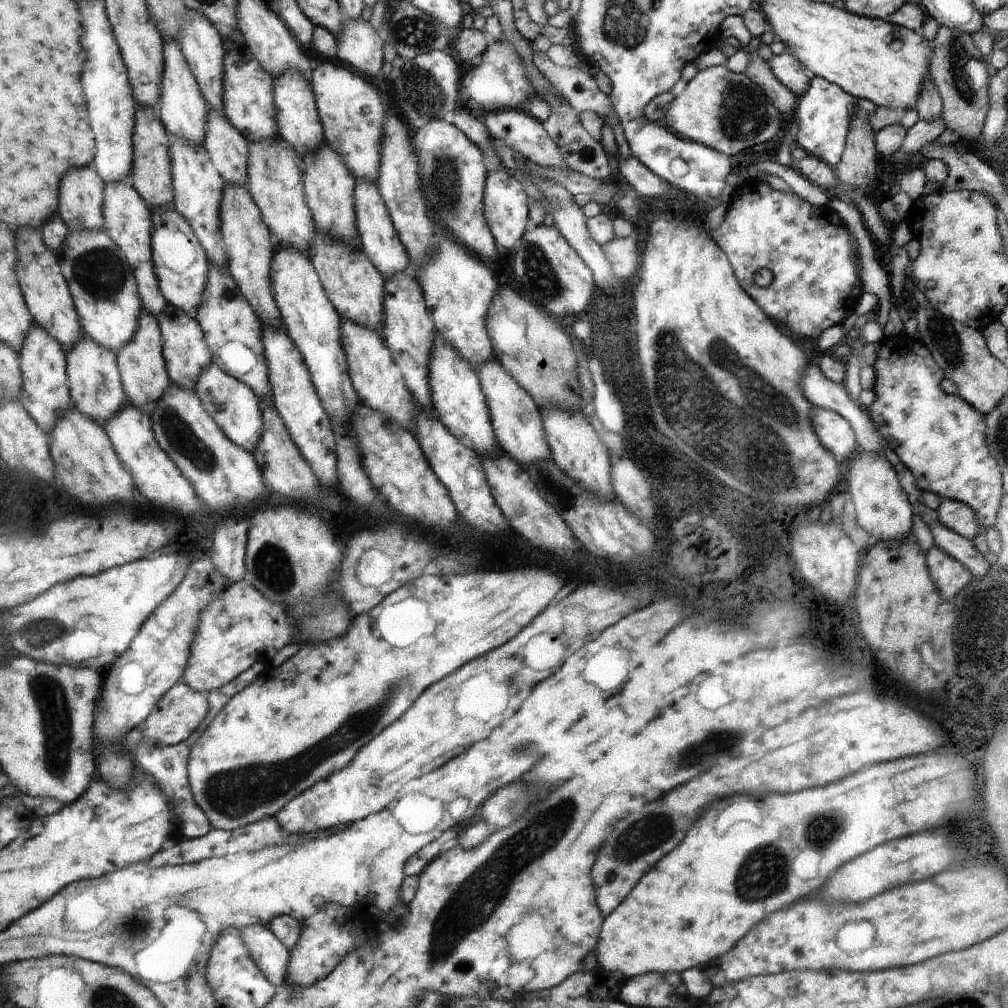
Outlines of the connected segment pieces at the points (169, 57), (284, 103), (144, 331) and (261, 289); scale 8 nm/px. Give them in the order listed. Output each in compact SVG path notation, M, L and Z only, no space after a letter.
M166 40L166 72L159 113L174 139L186 139L191 143L202 144L207 139L209 112L211 106L204 94L201 82L194 74L180 41Z
M288 71L278 77L276 93L277 125L280 130L280 138L304 157L306 151L324 142L324 127L321 125L320 112L317 110L313 88L310 88L310 82L304 78L302 71Z
M144 308L136 336L117 354L120 358L123 381L129 402L140 405L150 414L157 409L158 402L174 384L169 373L169 362L165 355L165 338L160 319Z
M230 183L227 185L225 188L221 215L223 235L227 242L230 256L229 266L233 271L237 285L241 287L242 294L249 299L254 310L261 315L262 322L265 322L267 326L282 326L281 311L277 309L277 303L275 302L273 295L272 264L273 254L277 249L276 243L272 238L272 231L263 218L260 207L255 202L253 195L250 194L246 185L239 185L238 183Z

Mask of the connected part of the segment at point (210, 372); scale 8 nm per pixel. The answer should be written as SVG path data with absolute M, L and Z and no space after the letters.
M213 362L202 375L197 386L197 393L205 402L206 410L218 421L222 430L234 439L234 442L246 450L255 449L261 440L262 427L264 426L261 404L258 404L255 392L241 379L237 379L218 363Z

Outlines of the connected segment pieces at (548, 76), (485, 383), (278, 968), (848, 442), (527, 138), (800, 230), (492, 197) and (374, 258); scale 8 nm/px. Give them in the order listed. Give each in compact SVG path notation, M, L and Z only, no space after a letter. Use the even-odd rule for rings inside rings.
M530 41L535 67L577 114L583 110L592 110L599 116L610 112L612 108L609 95L598 89L594 76L588 73L584 64L559 67L548 58L547 53L534 51L533 42Z
M496 358L479 364L478 378L481 378L481 389L488 399L489 413L492 415L499 446L522 467L532 461L550 459L552 450L548 440L544 440L543 418L538 412L538 406L532 402L531 394L518 384Z
M258 925L239 931L243 941L249 946L255 963L266 978L276 988L287 984L290 953L276 935L269 928Z
M813 407L812 423L817 437L826 442L826 448L838 462L844 462L854 454L857 438L854 438L850 422L842 415L824 407Z
M506 109L504 111L494 111L481 115L487 132L496 141L505 142L515 151L523 154L526 160L530 160L539 167L548 167L550 169L566 169L564 157L560 154L559 146L548 136L543 123L537 121L532 115L524 113L521 110Z
M747 177L733 188L733 195L726 206L728 212L724 222L714 229L713 237L728 256L740 286L774 322L784 324L794 334L820 338L826 328L842 324L846 316L856 310L860 294L864 292L858 256L856 249L850 244L847 224L828 204L812 205L791 190L776 190L758 177ZM761 268L768 268L773 273L774 282L768 287L760 288L752 280L754 272Z
M506 168L489 172L489 178L485 184L485 219L492 228L493 237L500 248L512 248L514 244L524 236L526 222L528 222L528 198L522 188L522 184L506 172Z
M360 179L357 184L357 234L361 245L373 265L377 267L384 279L394 273L409 268L410 258L406 246L401 241L400 234L389 214L388 206L382 198L376 180Z

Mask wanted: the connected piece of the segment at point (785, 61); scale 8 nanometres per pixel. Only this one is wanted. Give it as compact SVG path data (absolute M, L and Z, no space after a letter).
M790 52L775 55L769 61L773 73L778 80L784 83L794 94L804 96L804 92L808 92L808 78L802 70L800 60L792 58Z

